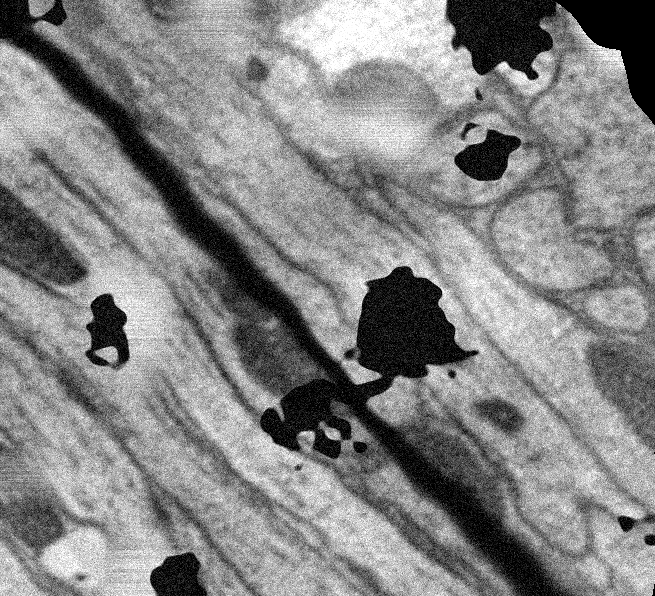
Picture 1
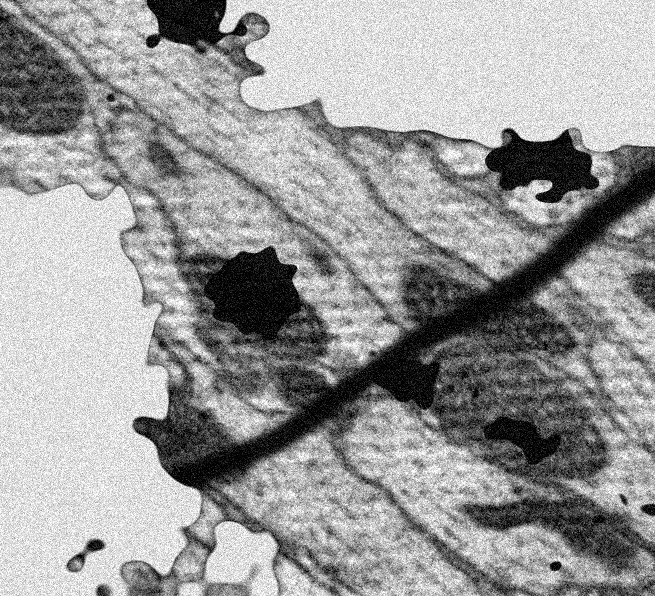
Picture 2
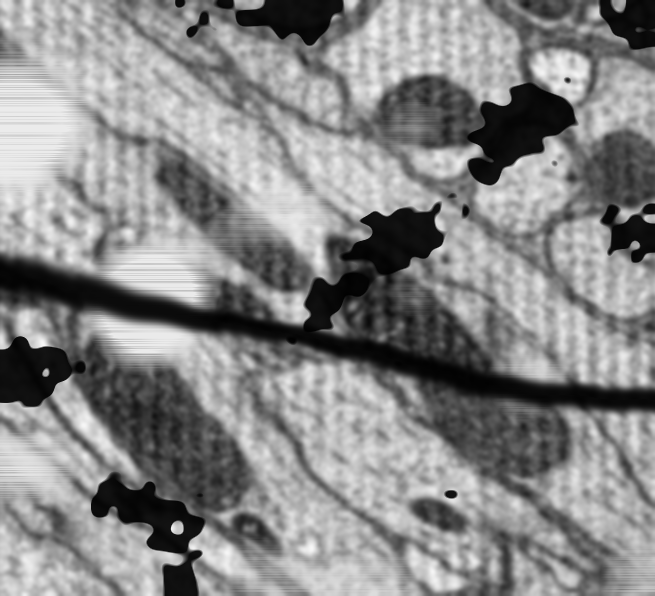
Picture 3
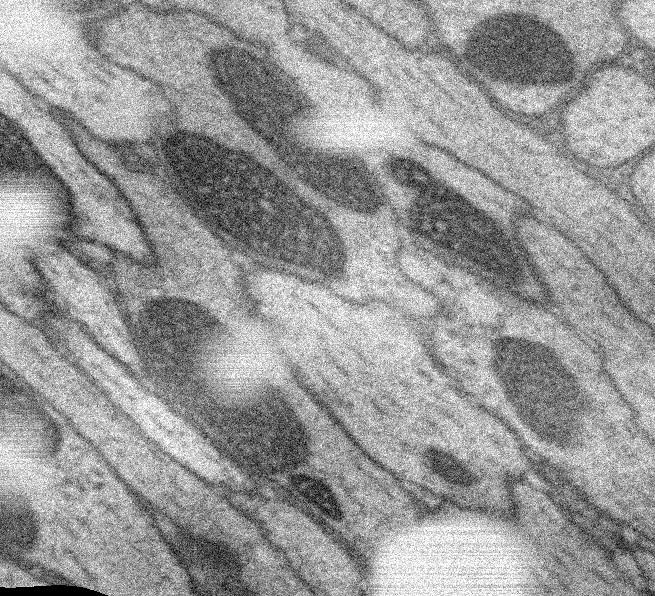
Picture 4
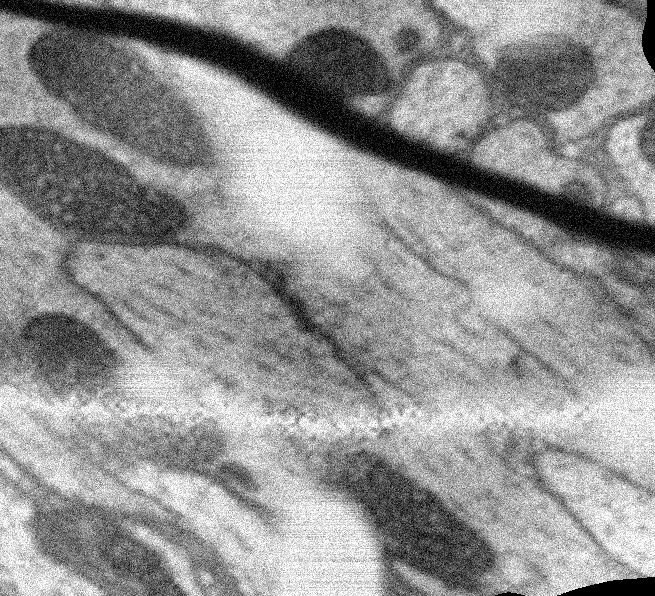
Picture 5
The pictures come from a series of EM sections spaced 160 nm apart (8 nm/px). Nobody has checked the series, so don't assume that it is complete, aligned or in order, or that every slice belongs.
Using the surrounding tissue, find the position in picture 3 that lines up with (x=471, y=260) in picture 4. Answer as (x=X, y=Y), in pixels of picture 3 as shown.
(x=399, y=340)

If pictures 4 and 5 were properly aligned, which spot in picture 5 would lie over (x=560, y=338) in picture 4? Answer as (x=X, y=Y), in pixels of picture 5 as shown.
(x=438, y=278)

